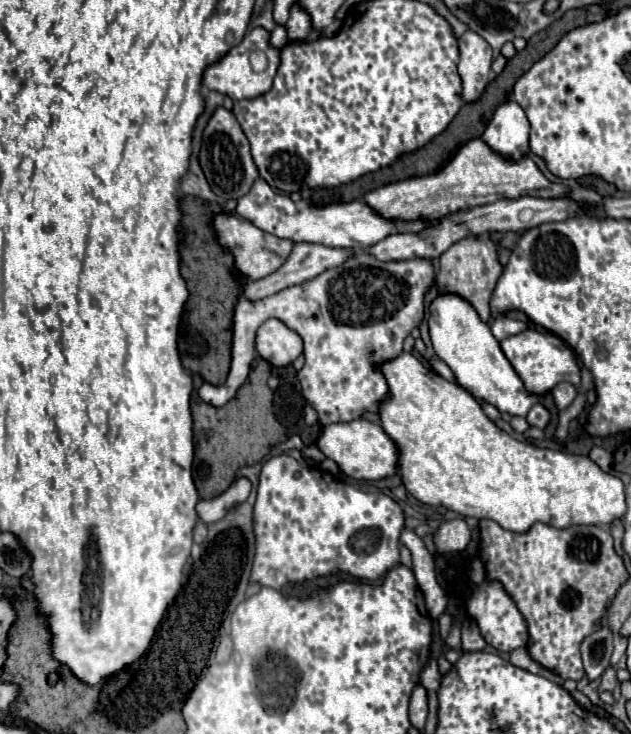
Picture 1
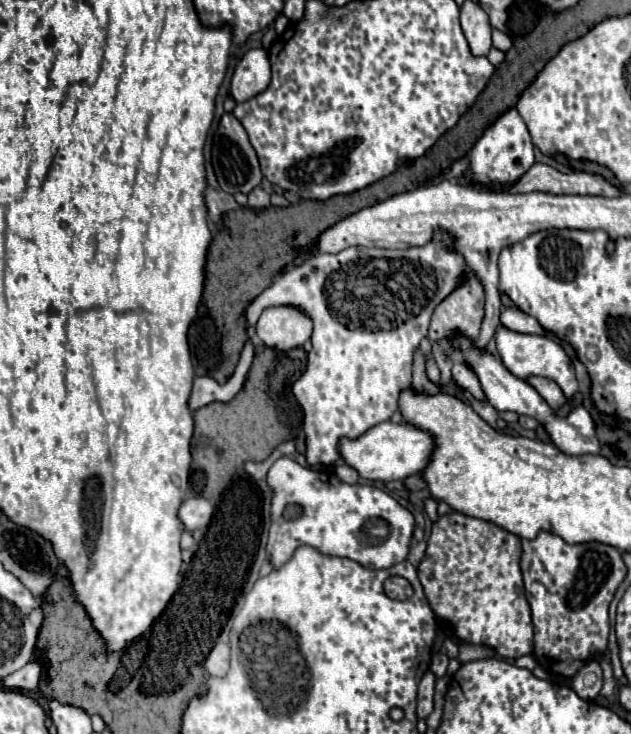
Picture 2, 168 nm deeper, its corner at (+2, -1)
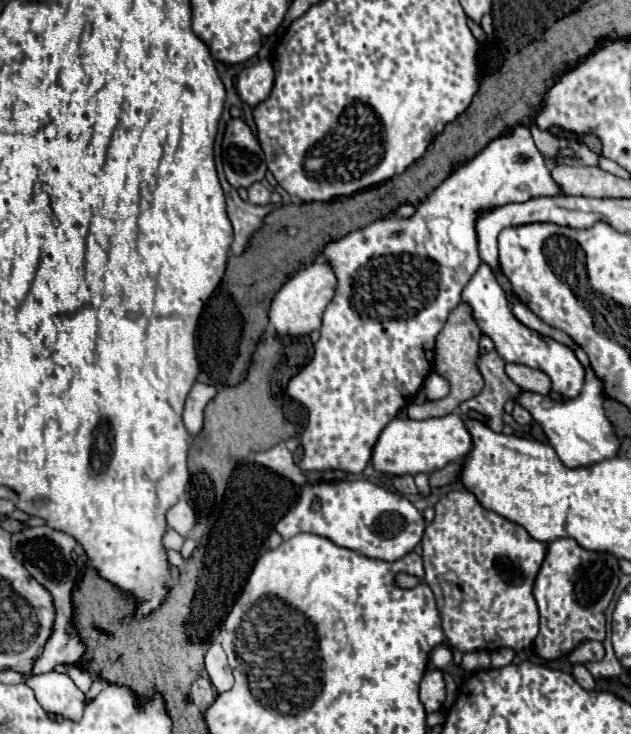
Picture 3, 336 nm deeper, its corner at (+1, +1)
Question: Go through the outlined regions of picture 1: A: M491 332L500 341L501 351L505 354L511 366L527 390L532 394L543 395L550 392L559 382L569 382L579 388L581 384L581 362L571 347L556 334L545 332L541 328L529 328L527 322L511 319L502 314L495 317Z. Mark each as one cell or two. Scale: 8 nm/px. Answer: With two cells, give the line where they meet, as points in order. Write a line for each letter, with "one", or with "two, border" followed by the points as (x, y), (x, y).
A: two, border (529, 328), (508, 335), (500, 341)

